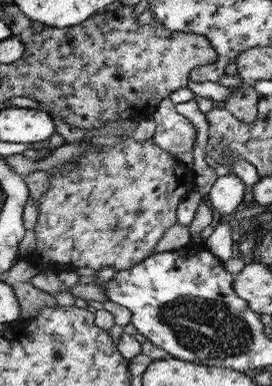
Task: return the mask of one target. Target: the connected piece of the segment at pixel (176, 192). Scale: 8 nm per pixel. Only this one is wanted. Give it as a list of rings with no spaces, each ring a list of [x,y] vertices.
[[[127,136],[124,141],[114,143],[92,140],[82,158],[64,164],[72,163],[76,163],[74,170],[49,179],[47,190],[37,202],[38,213],[33,227],[36,246],[27,259],[40,271],[62,272],[77,268],[97,271],[104,266],[110,266],[115,271],[129,269],[149,257],[164,232],[177,224],[174,215],[176,205],[194,190],[192,169],[152,144],[150,139],[135,142]]]

